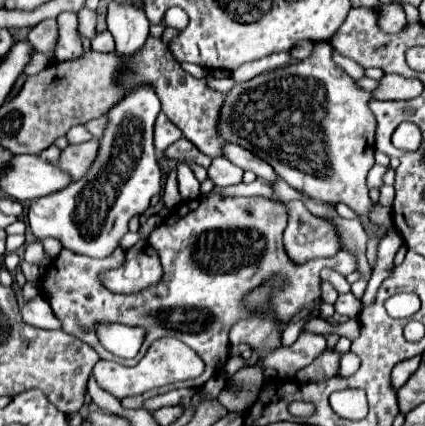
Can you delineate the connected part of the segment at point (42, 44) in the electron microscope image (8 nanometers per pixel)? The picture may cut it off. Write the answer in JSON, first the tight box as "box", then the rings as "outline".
{"box":[27,20,59,58],"outline":[[[43,20],[43,22],[39,22],[35,28],[29,30],[27,40],[29,40],[29,44],[31,44],[37,52],[41,52],[41,54],[45,54],[45,56],[51,58],[53,48],[55,48],[55,44],[57,44],[57,36],[59,36],[57,20]]]}

